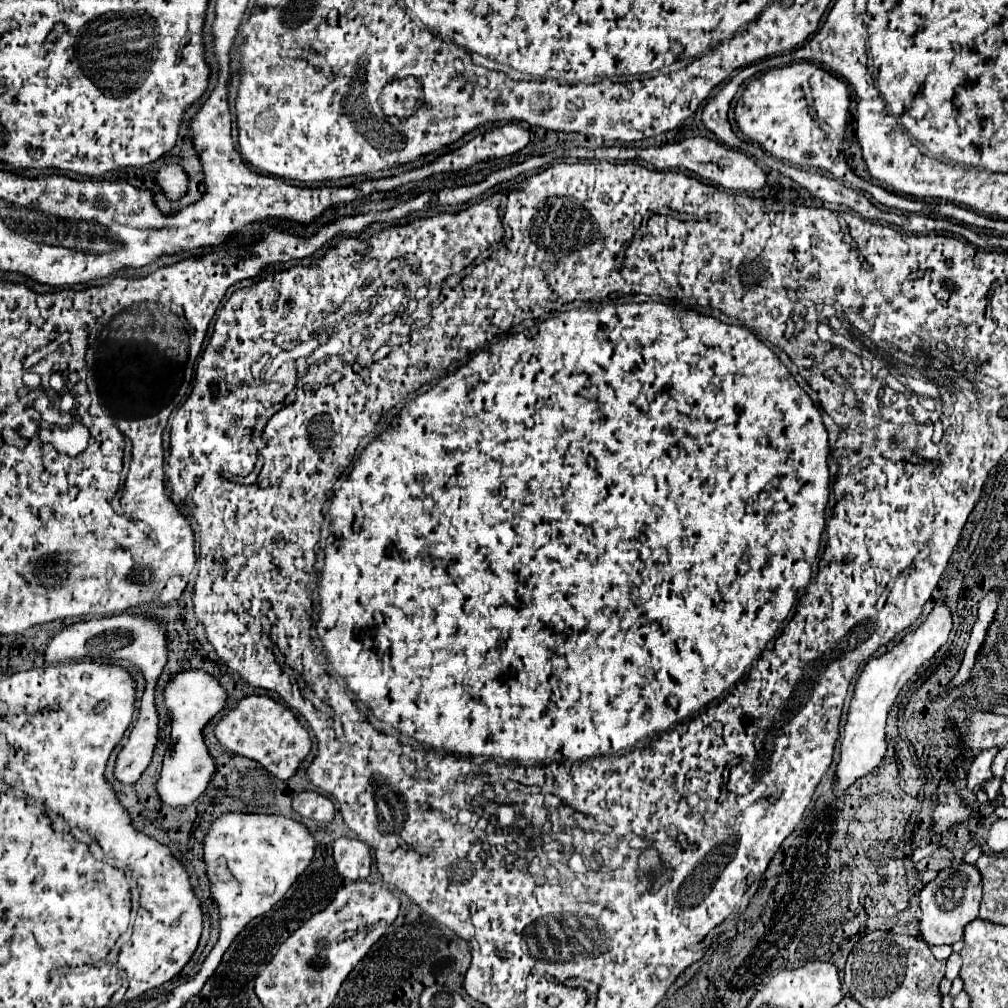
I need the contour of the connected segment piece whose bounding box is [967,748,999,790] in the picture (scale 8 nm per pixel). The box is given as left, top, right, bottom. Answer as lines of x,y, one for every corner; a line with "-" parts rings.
998,748
985,750
973,760
967,775
968,789
973,790
981,782
993,776
991,764
998,751

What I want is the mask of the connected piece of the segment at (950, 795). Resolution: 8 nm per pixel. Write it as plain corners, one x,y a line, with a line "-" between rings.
941,782
939,786
939,804
933,810
933,830
941,834
943,830
951,828
957,822
963,822
969,816
969,810
961,804
961,798
957,796
951,782

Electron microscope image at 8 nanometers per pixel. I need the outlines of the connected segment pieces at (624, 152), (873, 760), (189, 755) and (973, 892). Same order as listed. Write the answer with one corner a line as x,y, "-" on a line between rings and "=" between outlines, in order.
687,138
677,144
665,144
665,146
651,146
651,148
603,148
603,160
621,160
621,162
645,162
651,164
655,170
669,170
669,168
681,168
681,170
691,170
703,178
709,178
711,182
727,188
727,190
737,190
741,194
751,194
765,186
765,172
755,164
753,158
745,156
743,152
731,150
715,140
709,138
=
941,600
933,606
931,614
925,618
925,622
917,630
907,632
903,636
903,640
897,642
897,646
893,646
879,658
871,658
865,664
865,668
855,684
855,694
853,694
853,700
849,706
849,716
847,716
845,732
843,732
841,758
837,764
837,778
839,778
839,782
835,786
837,796
841,796
847,790
847,786
851,786
857,778
869,774
875,766
879,766
879,762
883,760
883,754
887,750
885,720
895,704
897,694
909,682
909,678
913,674
917,674
917,670
927,660
931,660
933,654
947,642
951,626
953,626
951,608
949,608
947,600
=
189,668
189,670
177,672
175,676
169,678
169,682
163,688
163,698
165,698
169,718
171,718
173,746
163,758
163,770
161,770
161,776
155,784
155,788
165,806
177,808
177,806
187,806
187,804
195,802
205,792
205,788
215,772
215,762
209,756
201,730
225,706
227,694
213,676
209,676
203,670
=
953,864
943,868
935,880
919,892
921,919
919,930
927,944
953,944
963,938
963,928
979,916
981,904
981,872
975,864

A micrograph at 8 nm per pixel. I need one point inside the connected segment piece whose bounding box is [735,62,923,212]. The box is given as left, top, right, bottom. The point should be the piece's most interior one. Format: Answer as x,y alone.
780,111

